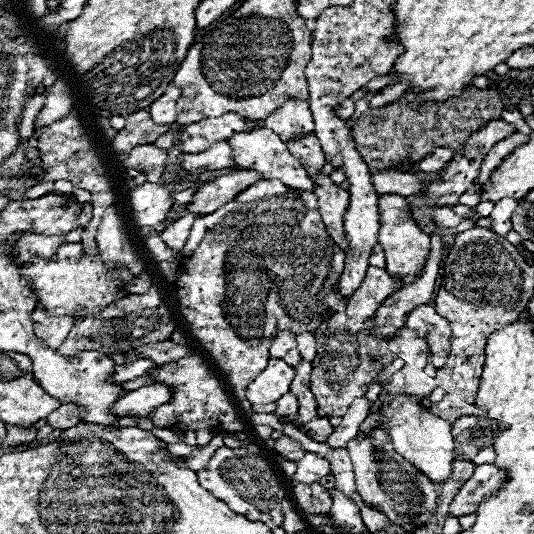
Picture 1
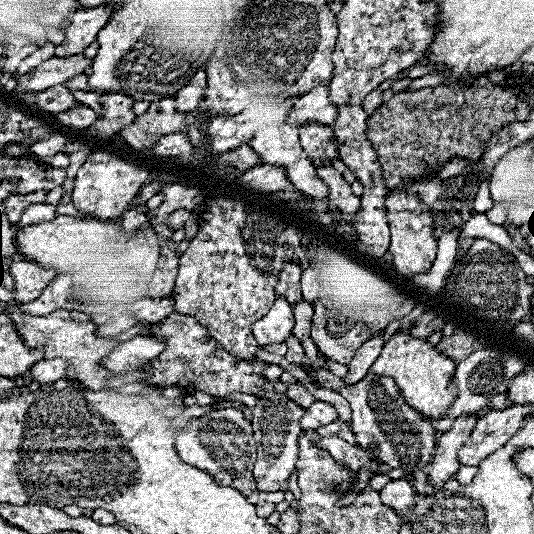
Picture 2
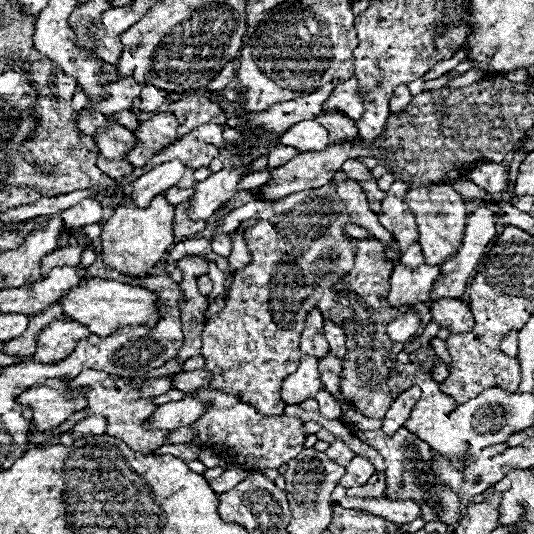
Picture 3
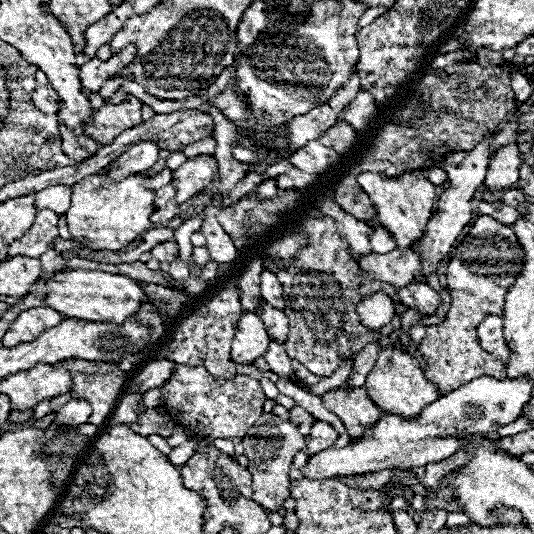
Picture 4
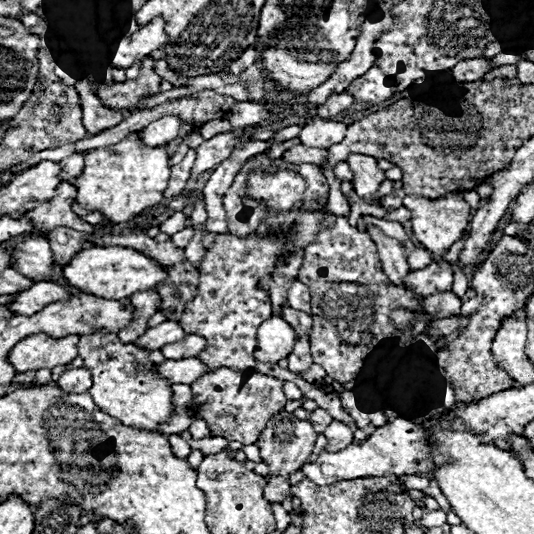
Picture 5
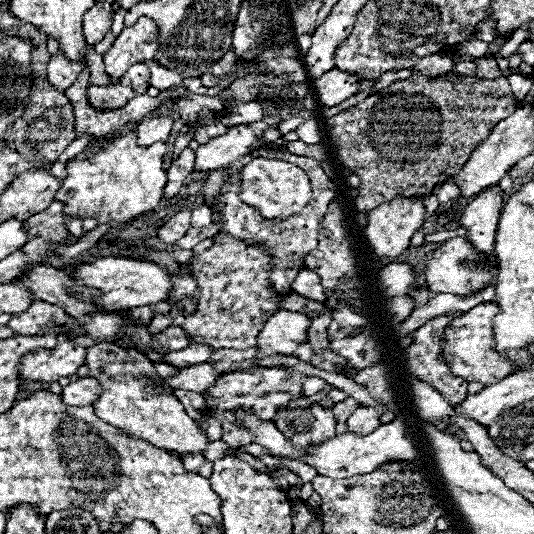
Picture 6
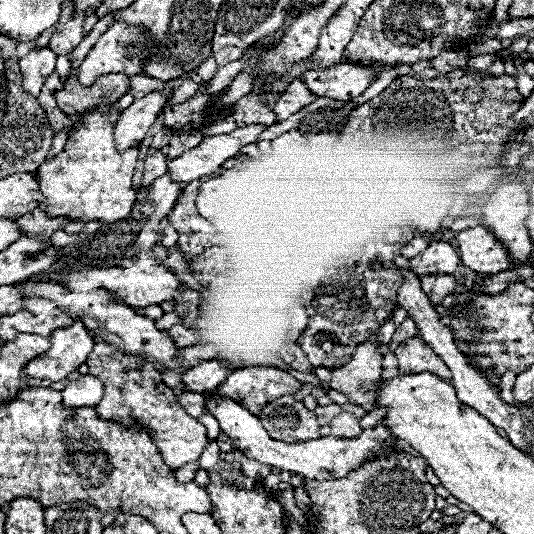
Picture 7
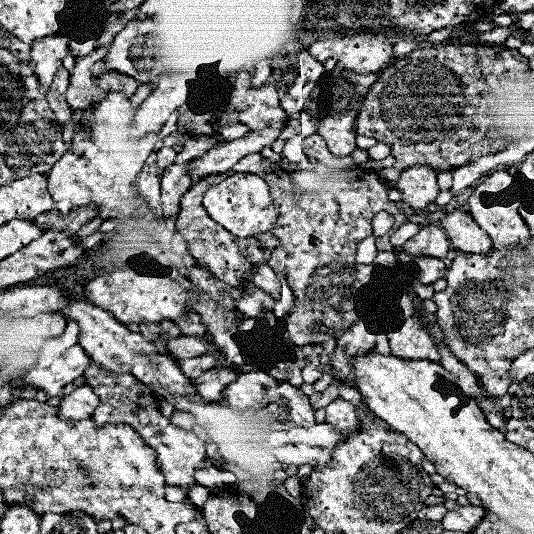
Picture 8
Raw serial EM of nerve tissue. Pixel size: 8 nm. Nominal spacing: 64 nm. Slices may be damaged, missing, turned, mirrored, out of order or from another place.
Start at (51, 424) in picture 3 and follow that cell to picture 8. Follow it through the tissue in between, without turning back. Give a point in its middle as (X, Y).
(62, 360)

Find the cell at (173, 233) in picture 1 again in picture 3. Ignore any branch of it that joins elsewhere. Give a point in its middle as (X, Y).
(222, 246)

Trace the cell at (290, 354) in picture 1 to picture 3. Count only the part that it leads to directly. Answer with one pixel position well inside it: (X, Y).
(312, 343)

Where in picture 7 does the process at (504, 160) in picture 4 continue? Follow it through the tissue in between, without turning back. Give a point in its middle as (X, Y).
(505, 213)

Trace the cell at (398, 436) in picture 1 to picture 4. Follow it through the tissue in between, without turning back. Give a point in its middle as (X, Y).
(397, 385)

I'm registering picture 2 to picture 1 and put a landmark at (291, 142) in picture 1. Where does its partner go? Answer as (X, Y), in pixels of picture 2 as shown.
(309, 140)

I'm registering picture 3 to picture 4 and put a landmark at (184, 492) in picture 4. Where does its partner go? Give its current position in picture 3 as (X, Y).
(226, 522)

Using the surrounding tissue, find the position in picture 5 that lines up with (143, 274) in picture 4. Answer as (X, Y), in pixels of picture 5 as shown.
(148, 250)

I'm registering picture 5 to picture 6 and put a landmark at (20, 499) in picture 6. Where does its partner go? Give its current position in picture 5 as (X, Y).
(13, 480)

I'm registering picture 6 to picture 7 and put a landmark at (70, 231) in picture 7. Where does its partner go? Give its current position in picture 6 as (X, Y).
(90, 222)

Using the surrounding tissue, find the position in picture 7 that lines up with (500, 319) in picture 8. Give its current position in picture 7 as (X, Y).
(508, 333)

